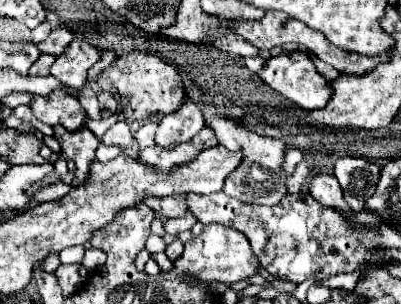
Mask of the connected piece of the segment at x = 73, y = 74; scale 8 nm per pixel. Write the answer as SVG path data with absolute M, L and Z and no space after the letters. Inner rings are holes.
M72 40L62 56L50 68L50 74L56 76L60 82L80 90L86 84L88 68L100 58L96 46L86 40Z

